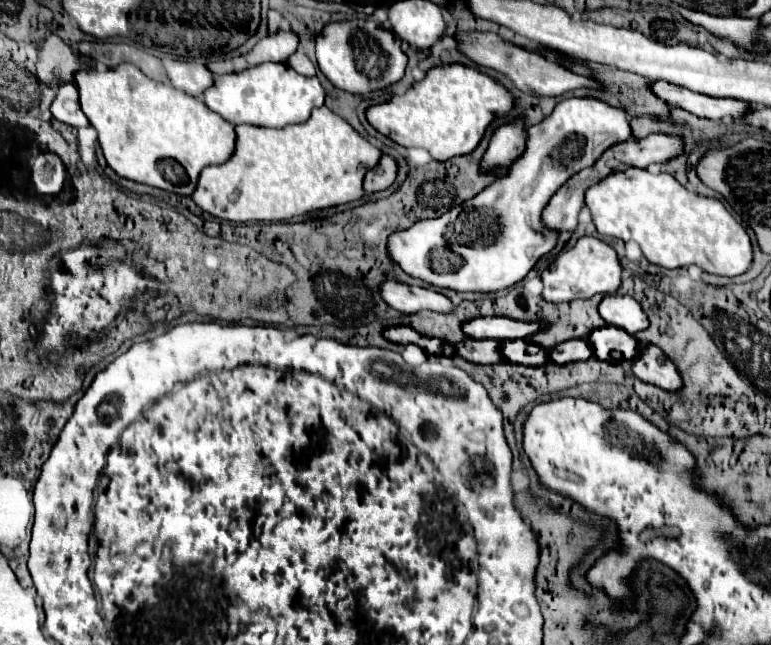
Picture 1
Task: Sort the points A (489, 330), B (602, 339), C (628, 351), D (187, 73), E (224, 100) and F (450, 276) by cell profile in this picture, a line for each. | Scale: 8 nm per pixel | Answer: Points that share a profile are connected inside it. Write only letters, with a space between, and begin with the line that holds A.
A
B C
D
E
F

